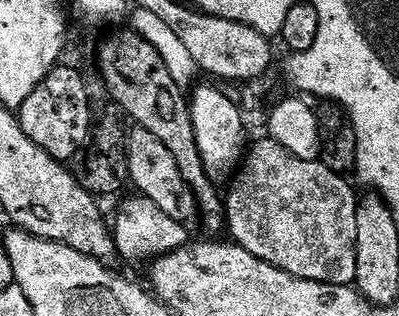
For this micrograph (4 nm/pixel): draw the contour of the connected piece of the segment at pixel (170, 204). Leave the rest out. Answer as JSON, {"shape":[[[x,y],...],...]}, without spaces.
{"shape":[[[137,127],[131,130],[125,138],[128,171],[130,172],[129,184],[133,187],[135,185],[138,188],[135,190],[141,196],[152,199],[152,203],[156,203],[156,207],[160,207],[164,215],[172,215],[172,219],[183,223],[190,223],[193,217],[195,220],[199,216],[198,198],[190,189],[184,175],[180,175],[180,167],[172,151],[168,151],[168,147],[164,147],[164,143],[160,143],[160,139],[152,135],[152,131]]]}

